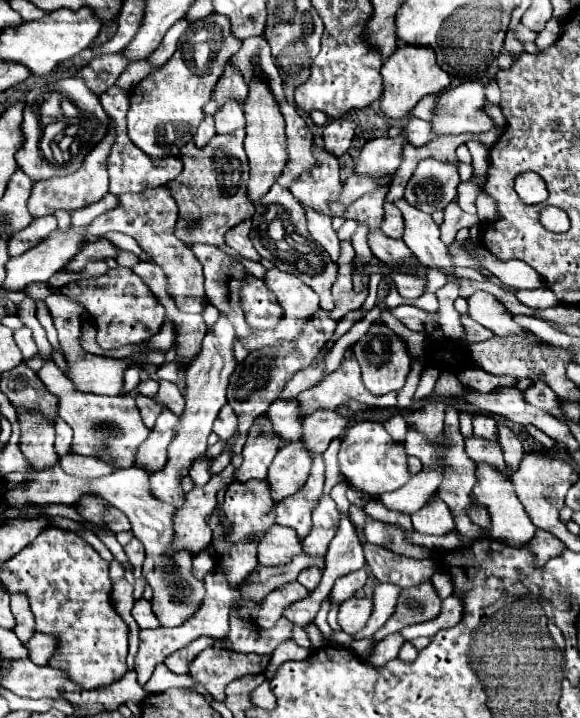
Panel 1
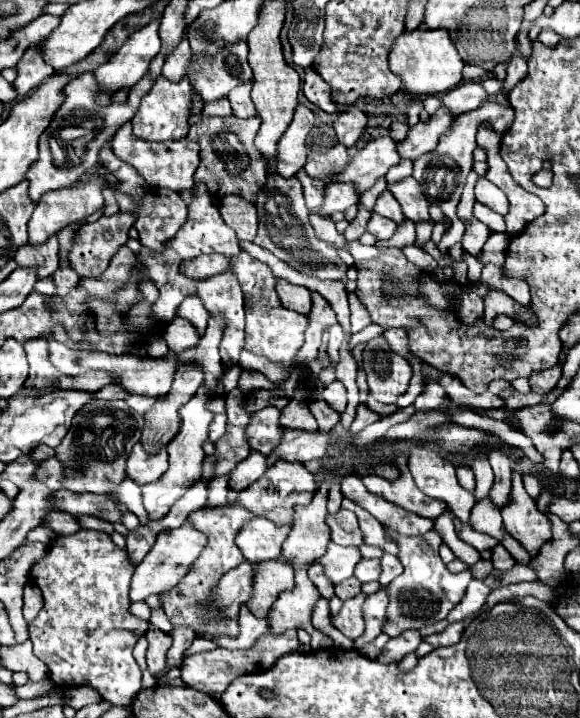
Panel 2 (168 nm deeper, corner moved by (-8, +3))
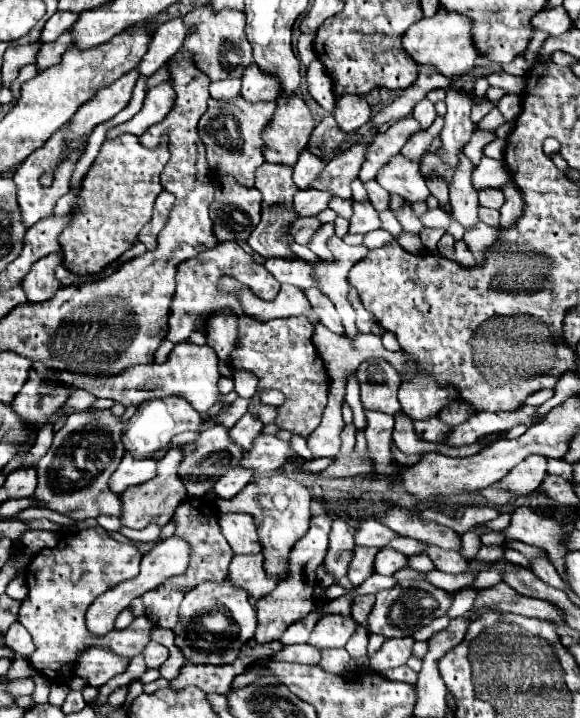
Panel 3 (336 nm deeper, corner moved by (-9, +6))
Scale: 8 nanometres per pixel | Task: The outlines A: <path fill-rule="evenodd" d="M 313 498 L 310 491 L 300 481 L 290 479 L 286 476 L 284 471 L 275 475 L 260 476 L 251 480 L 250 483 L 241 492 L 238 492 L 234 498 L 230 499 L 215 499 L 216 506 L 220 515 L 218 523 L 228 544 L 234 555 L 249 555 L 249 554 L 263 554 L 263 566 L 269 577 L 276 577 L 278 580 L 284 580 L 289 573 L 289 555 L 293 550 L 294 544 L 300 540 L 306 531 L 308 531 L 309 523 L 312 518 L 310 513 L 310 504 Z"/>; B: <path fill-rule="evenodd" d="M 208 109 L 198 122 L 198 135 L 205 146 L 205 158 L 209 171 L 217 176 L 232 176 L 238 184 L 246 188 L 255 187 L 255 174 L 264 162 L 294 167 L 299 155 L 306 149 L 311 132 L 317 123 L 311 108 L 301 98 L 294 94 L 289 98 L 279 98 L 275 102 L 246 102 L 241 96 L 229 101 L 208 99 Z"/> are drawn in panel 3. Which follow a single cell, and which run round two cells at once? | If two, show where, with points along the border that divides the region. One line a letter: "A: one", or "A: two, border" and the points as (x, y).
A: two, border (221, 513), (247, 512), (254, 519), (258, 540), (261, 544), (261, 552)
B: two, border (277, 101), (269, 124), (261, 133), (265, 161)

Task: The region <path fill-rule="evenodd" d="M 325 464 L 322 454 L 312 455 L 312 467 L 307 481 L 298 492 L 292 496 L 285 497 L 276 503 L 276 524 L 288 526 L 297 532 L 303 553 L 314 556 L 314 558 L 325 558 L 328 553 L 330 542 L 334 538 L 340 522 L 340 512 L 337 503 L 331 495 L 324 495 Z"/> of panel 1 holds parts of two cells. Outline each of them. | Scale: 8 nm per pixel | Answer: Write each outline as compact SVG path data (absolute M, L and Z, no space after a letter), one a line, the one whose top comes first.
M322 454L312 455L312 467L307 481L298 492L276 503L276 524L288 526L297 532L300 541L312 528L312 510L324 495L325 464Z
M321 495L312 510L312 528L301 541L303 553L314 558L325 558L339 522L337 503L331 495Z

